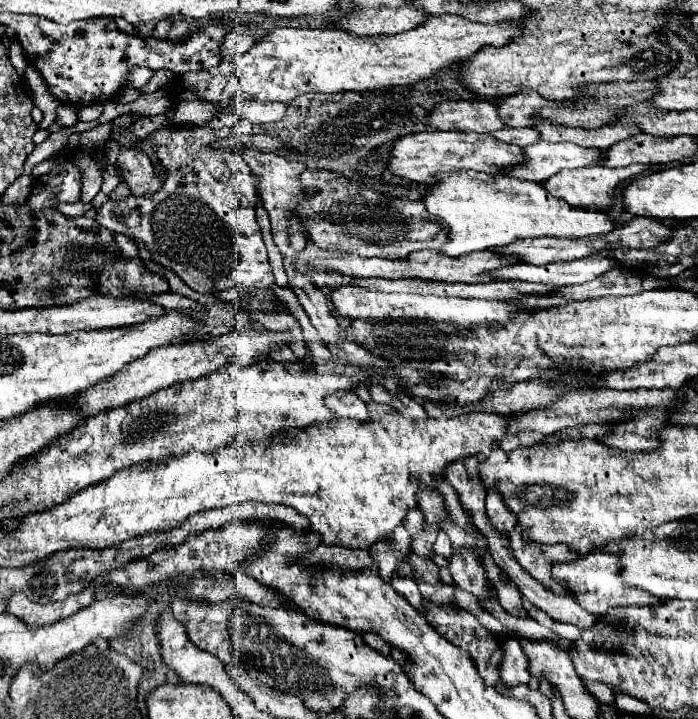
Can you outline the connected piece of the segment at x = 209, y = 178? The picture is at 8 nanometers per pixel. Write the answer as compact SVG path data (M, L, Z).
M178 127L178 129L164 129L164 131L156 131L152 133L146 141L140 143L140 147L146 151L146 153L156 153L152 157L156 157L160 163L164 163L168 167L168 179L164 181L162 185L162 191L168 193L168 199L166 201L138 201L136 207L128 207L128 201L126 199L108 199L104 205L102 205L102 215L100 215L100 209L98 209L98 215L96 215L96 221L106 227L108 231L112 233L122 233L122 235L128 235L128 237L136 237L140 241L144 241L148 245L148 249L152 251L154 255L154 261L160 263L160 265L166 265L170 267L190 289L198 291L198 293L218 293L218 291L226 291L226 289L232 289L236 285L250 285L250 287L260 287L260 289L268 289L270 285L274 285L274 275L272 275L272 269L270 269L270 263L268 263L268 255L266 255L266 247L262 243L262 233L260 233L260 227L256 223L256 205L258 205L258 197L256 197L256 187L254 187L254 177L252 177L252 171L250 167L246 165L239 152L229 151L226 149L216 149L212 147L218 139L224 139L230 135L230 127L224 127L224 129L208 129L208 127Z

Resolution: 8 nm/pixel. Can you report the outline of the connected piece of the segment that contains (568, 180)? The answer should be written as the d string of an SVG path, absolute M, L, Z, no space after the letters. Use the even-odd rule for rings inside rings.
M594 165L594 167L584 167L584 169L564 169L558 171L556 175L552 175L550 179L542 181L540 185L552 193L554 197L566 201L572 207L584 207L584 209L606 209L612 203L612 195L618 183L622 183L628 177L636 177L642 175L644 169L648 169L648 165L628 165L628 167L602 167L602 165Z

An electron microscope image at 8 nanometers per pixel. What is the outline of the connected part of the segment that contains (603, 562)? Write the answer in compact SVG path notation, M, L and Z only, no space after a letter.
M594 551L594 553L588 553L586 557L580 557L578 561L554 563L552 579L560 587L564 587L568 593L572 593L574 599L580 603L580 607L592 615L604 615L610 607L644 607L644 605L660 603L660 599L652 599L650 595L644 595L644 591L640 591L640 589L624 587L624 583L620 583L620 575L616 575L616 571L620 571L618 555L606 555L606 553Z

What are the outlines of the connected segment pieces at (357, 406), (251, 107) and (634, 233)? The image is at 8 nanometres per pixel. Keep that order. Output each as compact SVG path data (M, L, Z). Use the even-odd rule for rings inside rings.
M332 393L332 395L326 395L324 399L326 407L334 413L336 419L340 417L348 417L348 419L356 419L356 421L370 421L370 415L368 415L368 409L366 409L366 403L358 399L356 393Z
M244 103L242 107L236 107L236 114L240 118L248 119L250 123L272 123L280 121L286 113L284 103Z
M634 217L628 225L622 225L612 231L612 249L616 247L654 247L660 239L668 239L668 227L654 219Z

